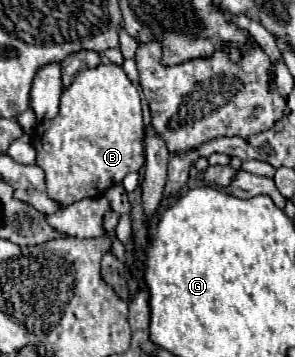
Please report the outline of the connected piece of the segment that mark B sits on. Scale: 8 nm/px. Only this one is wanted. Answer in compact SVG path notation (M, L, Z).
M100 64L92 70L82 70L70 88L62 92L58 116L34 128L32 144L36 148L36 166L44 170L46 192L54 202L66 208L78 200L102 196L110 186L122 184L128 172L138 172L144 166L144 124L136 86L116 64Z

